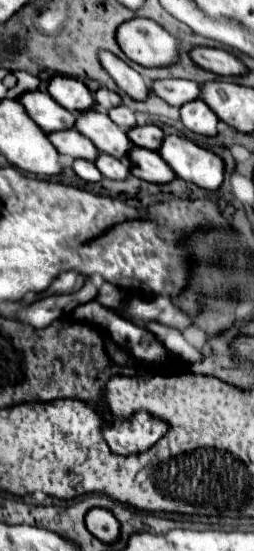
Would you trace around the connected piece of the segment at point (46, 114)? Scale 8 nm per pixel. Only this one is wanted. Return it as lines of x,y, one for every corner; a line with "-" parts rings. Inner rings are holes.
31,91
29,95
21,95
19,101
27,109
29,117
45,133
73,129
73,123
77,119
77,115
73,111
63,109
57,101
53,101
53,97
47,91
-
45,125
51,125
51,127
45,127

